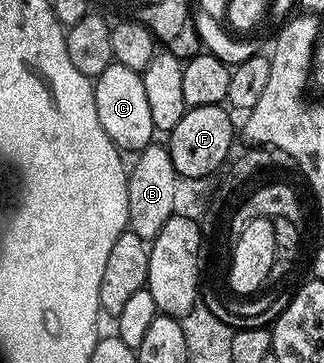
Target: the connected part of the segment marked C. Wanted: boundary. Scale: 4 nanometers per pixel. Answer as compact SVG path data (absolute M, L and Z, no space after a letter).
M116 62L109 64L107 70L103 70L103 74L96 77L93 93L99 122L107 138L111 138L111 142L122 153L136 154L148 144L154 143L155 129L151 122L151 106L147 102L147 93L143 90L141 73L127 70L127 66Z

